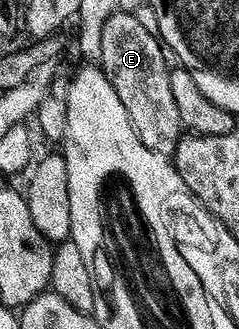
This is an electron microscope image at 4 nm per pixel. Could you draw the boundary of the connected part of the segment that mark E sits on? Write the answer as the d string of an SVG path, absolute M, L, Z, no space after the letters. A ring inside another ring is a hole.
M135 19L118 20L107 20L103 24L100 68L116 89L116 95L120 95L120 103L124 103L124 111L128 111L128 119L132 119L132 127L144 147L162 157L170 157L184 136L180 111L176 111L176 101L172 99L171 66L166 65L163 46L155 34L146 31Z

